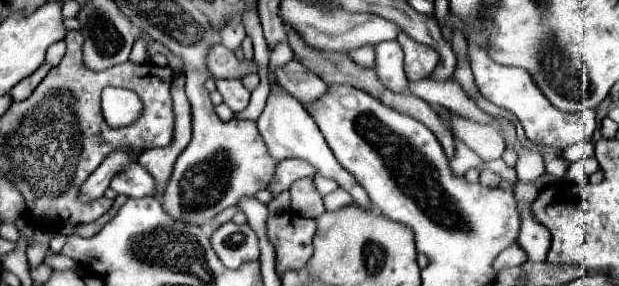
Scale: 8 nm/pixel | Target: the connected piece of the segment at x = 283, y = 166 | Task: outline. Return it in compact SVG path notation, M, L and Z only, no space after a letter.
M285 159L285 161L281 161L277 165L275 175L273 175L271 183L269 183L269 191L273 195L279 195L281 191L287 191L297 179L313 177L315 173L317 171L307 161L301 161L301 159Z

